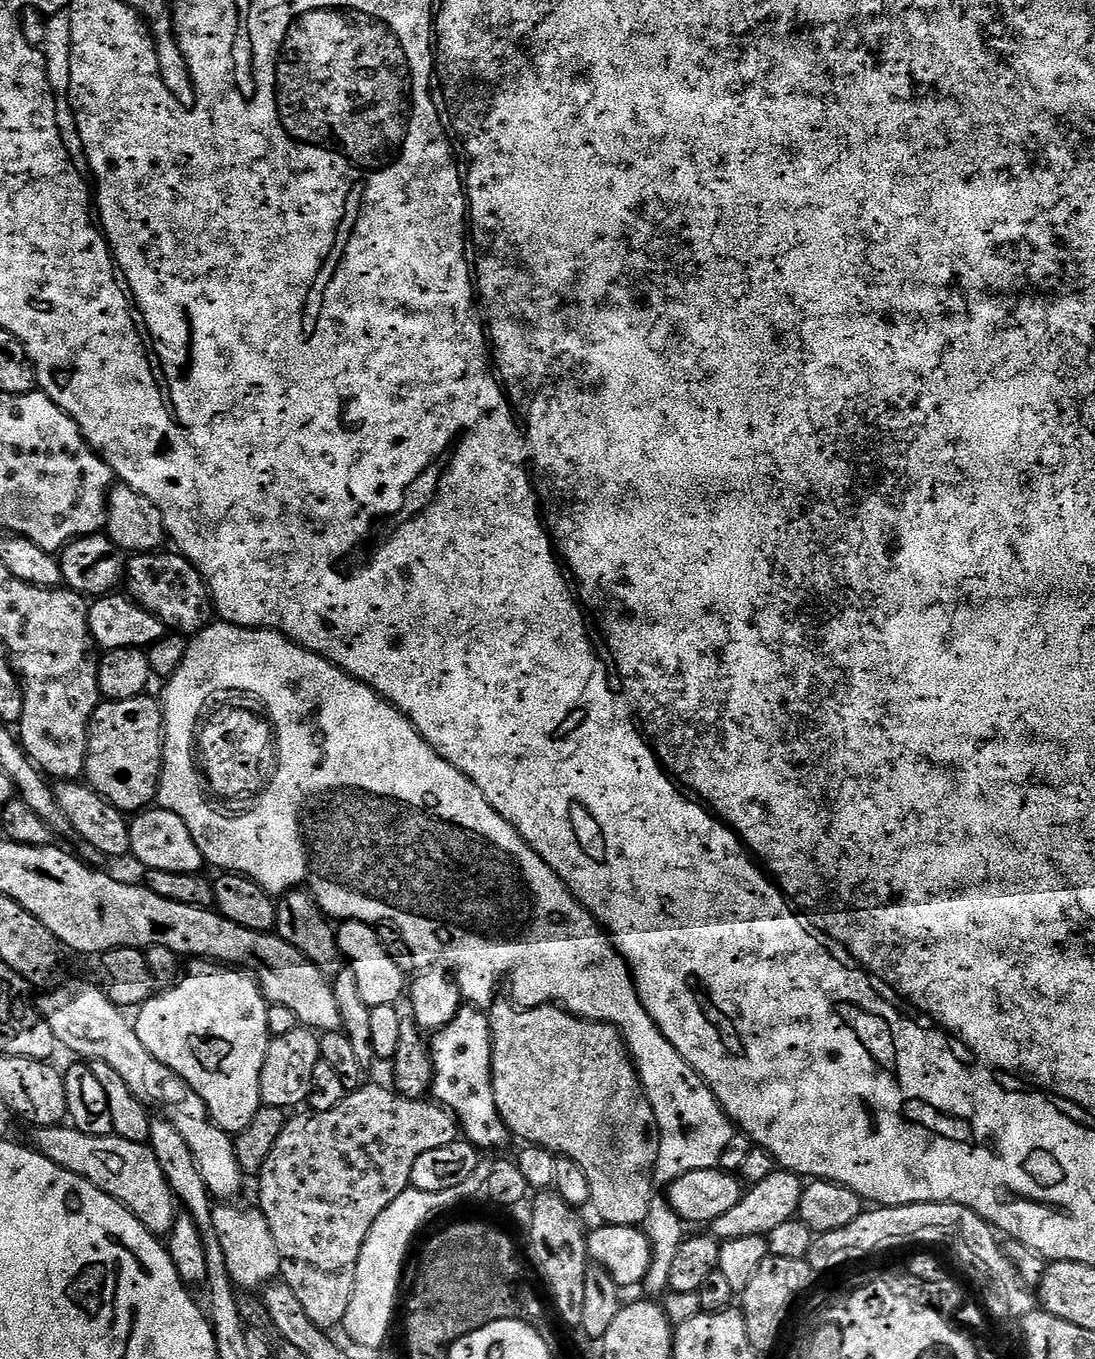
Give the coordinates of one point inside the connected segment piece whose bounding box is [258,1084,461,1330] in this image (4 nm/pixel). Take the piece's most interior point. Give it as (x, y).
(331, 1174)

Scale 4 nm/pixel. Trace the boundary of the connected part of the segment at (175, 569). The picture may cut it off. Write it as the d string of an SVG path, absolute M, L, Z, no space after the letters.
M157 550L133 555L126 564L126 592L133 603L158 617L165 629L191 638L213 623L212 598L200 571L183 556L169 552Z

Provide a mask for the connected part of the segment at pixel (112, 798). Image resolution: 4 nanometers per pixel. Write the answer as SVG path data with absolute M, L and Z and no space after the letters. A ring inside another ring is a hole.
M145 694L135 696L129 700L110 700L97 704L92 720L88 724L88 757L84 763L84 776L88 787L94 789L102 798L106 798L106 802L110 802L117 808L119 812L125 814L135 814L151 805L157 799L158 789L160 786L160 774L164 762L164 714L162 704L159 699L151 700L151 695Z

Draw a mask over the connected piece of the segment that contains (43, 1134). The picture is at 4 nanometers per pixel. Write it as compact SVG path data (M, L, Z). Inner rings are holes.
M71 1126L31 1129L31 1147L42 1153L50 1162L86 1178L98 1190L110 1194L122 1206L126 1206L157 1238L167 1237L178 1219L178 1201L158 1166L148 1144L126 1142L126 1138L115 1134L91 1136L82 1134Z

